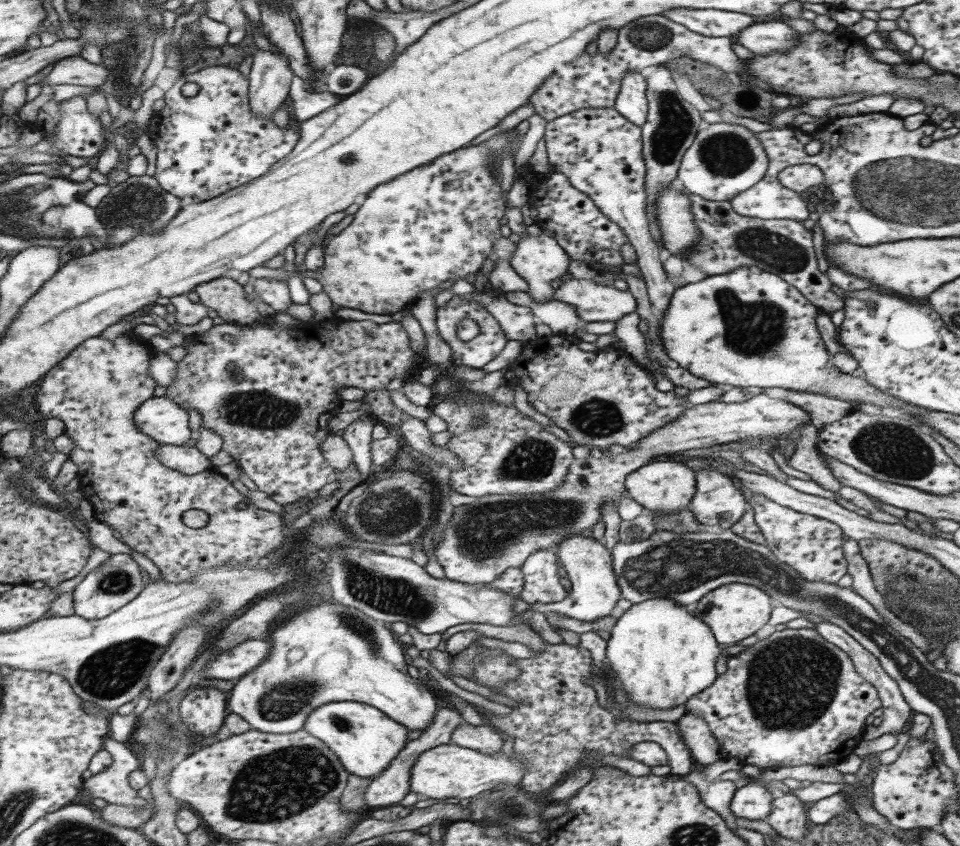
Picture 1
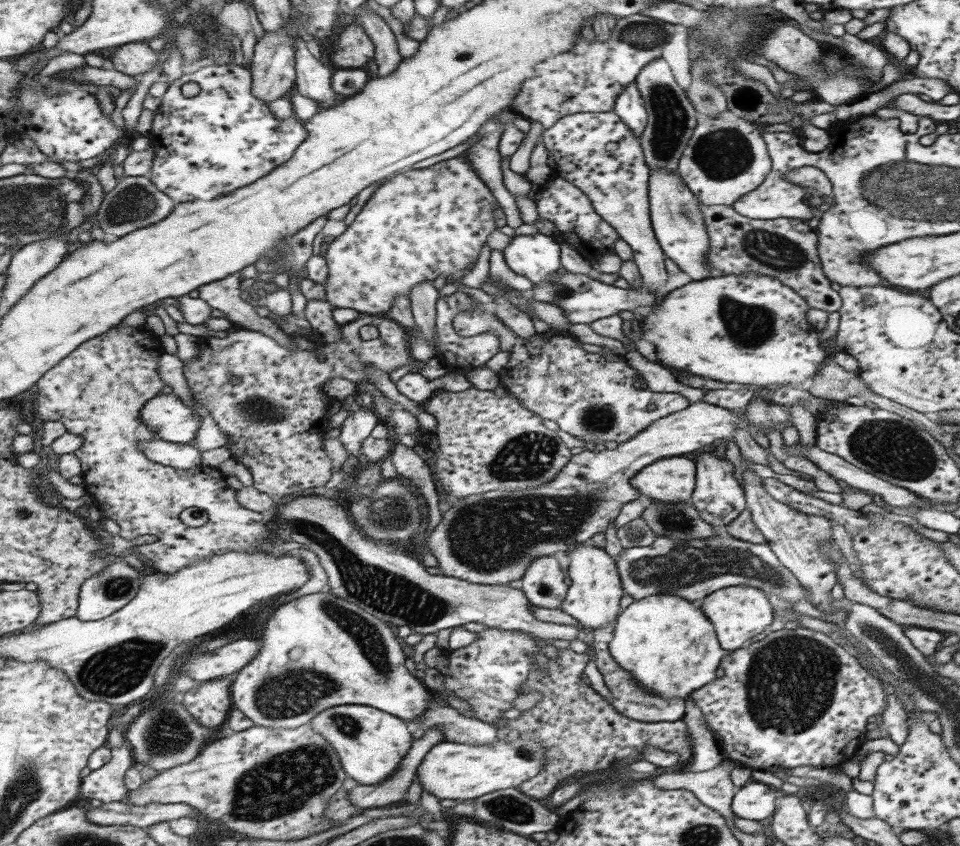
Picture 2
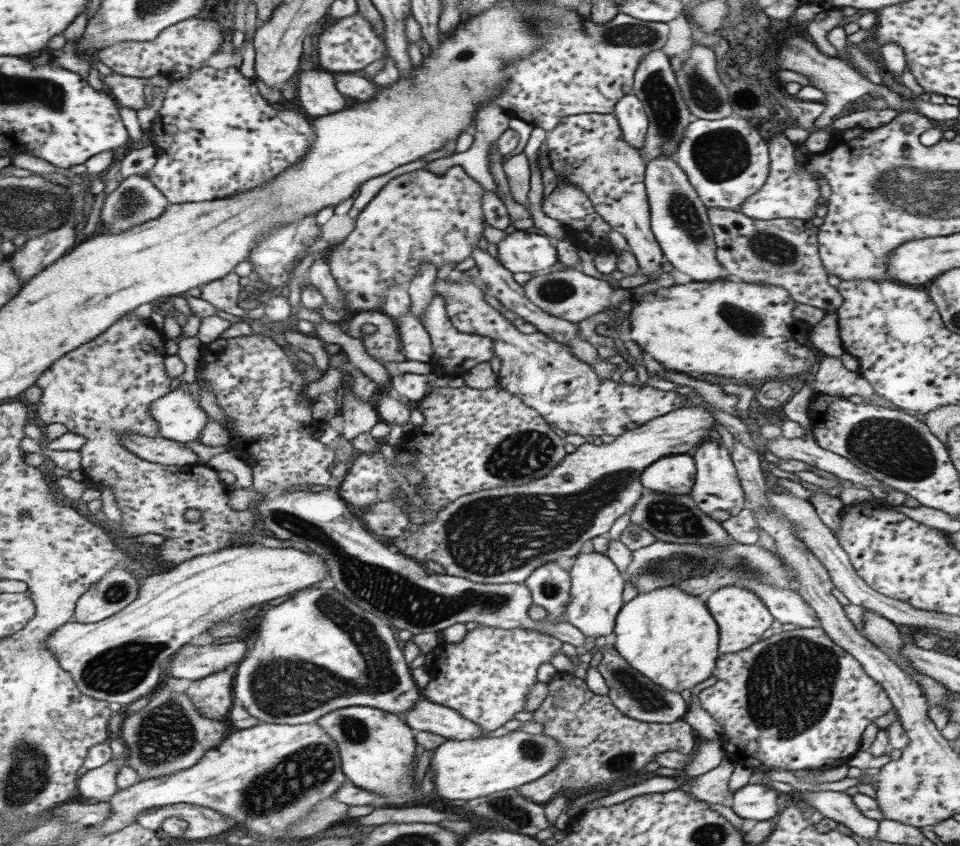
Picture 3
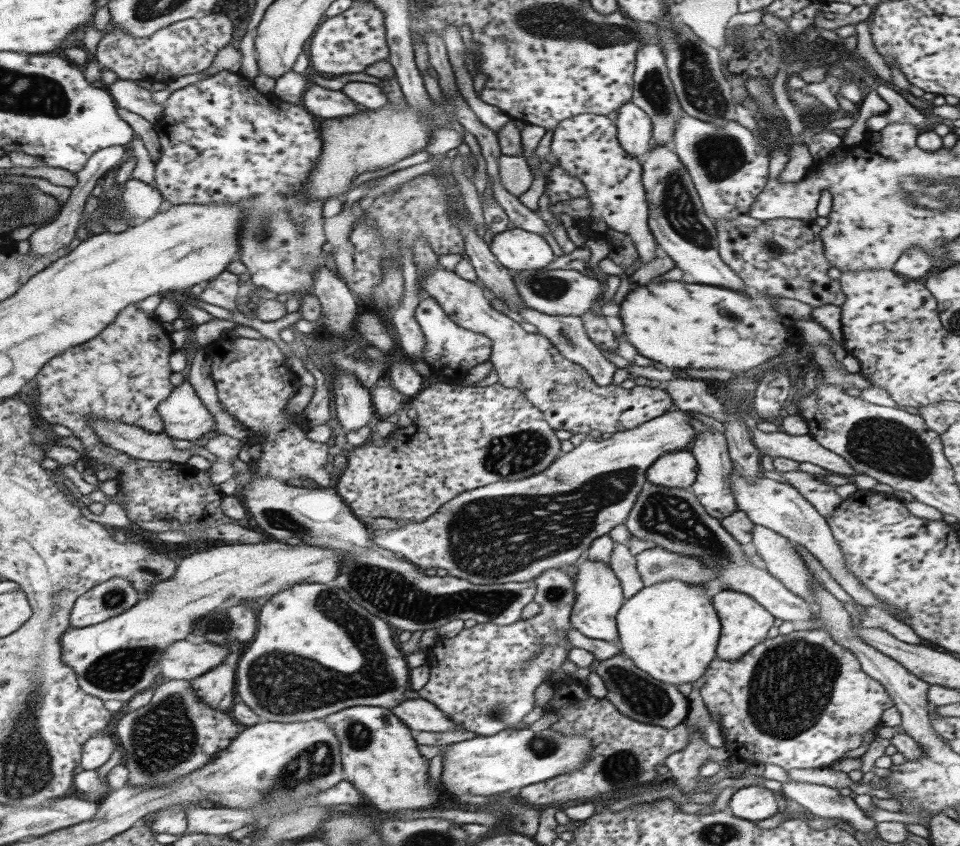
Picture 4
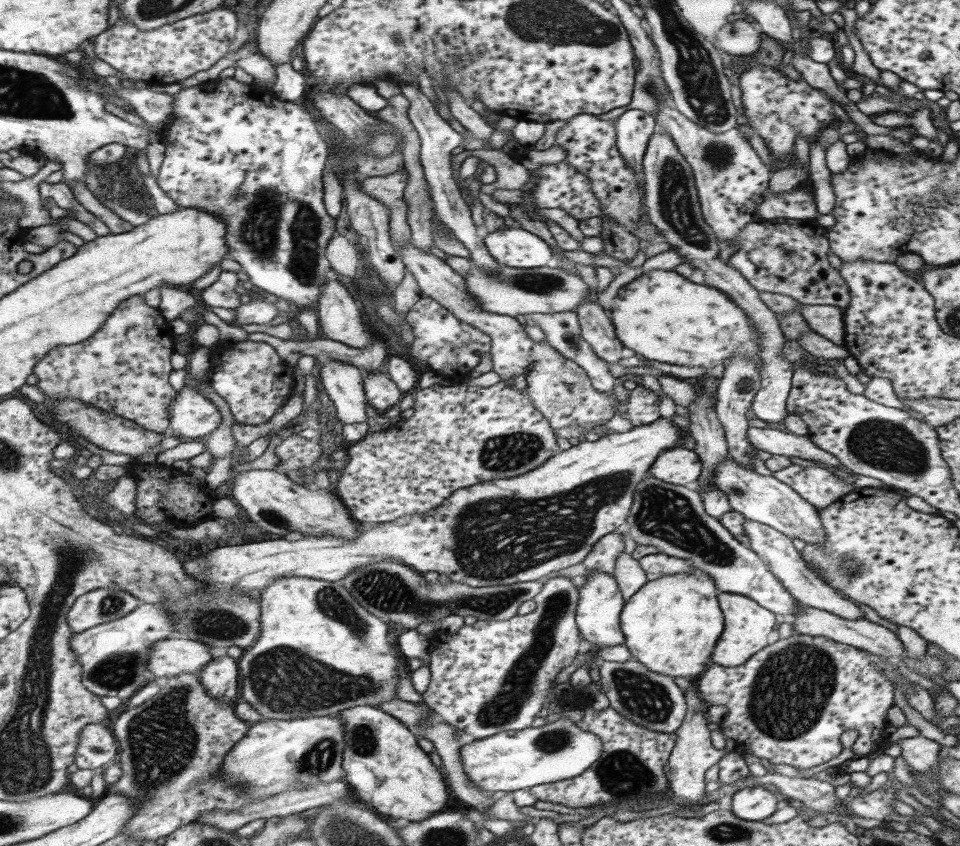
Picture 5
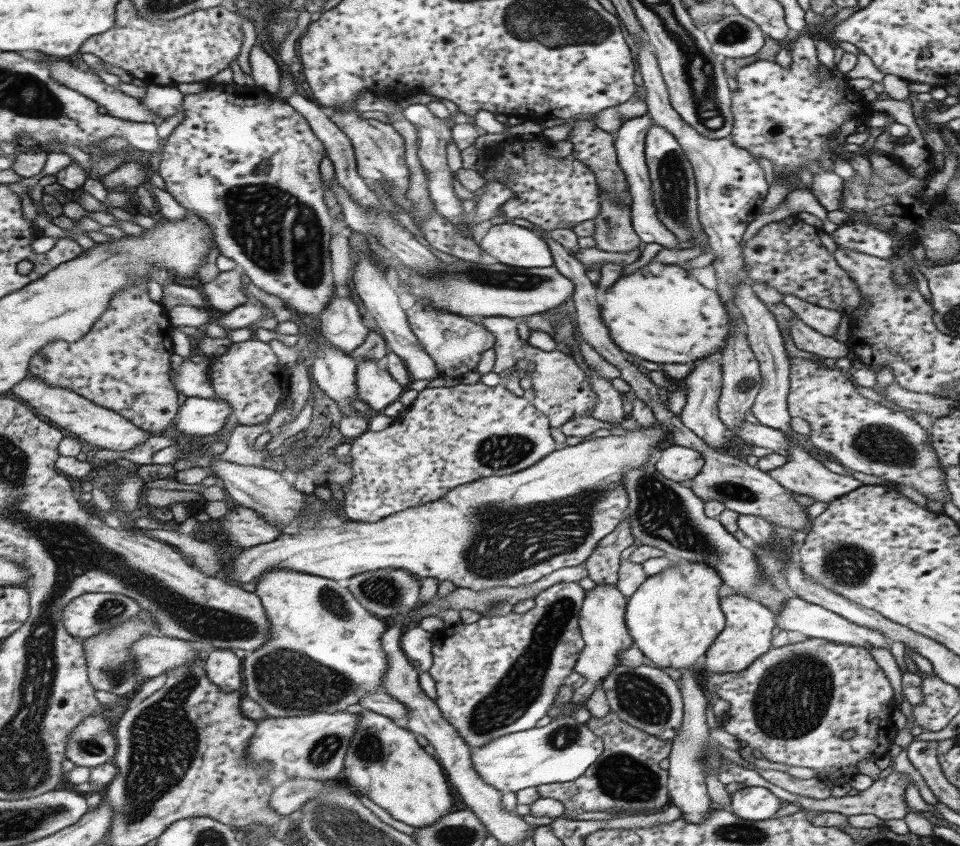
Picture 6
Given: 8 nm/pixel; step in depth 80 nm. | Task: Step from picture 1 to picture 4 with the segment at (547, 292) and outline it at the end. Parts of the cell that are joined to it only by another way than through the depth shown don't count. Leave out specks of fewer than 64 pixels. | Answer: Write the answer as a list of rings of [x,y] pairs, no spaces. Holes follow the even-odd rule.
[[[514,228],[489,240],[489,251],[508,270],[537,270],[553,261],[551,248],[541,235]]]

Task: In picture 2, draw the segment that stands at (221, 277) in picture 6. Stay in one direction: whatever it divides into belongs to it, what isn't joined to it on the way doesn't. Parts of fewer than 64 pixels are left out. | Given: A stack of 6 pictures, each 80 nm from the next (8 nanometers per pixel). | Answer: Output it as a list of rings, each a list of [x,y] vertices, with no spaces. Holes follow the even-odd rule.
[[[233,274],[215,283],[204,284],[198,288],[199,296],[208,302],[215,310],[220,310],[225,316],[235,323],[236,327],[242,327],[257,332],[263,332],[271,338],[275,338],[281,346],[296,349],[294,342],[273,322],[272,317],[261,317],[257,314],[255,304],[246,302],[241,298],[241,280]]]

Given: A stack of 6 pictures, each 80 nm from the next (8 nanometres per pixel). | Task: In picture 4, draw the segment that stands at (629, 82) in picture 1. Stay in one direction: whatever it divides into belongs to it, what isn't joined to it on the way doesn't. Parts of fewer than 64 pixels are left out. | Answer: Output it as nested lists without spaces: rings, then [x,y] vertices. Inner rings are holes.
[[[631,102],[617,108],[615,116],[616,137],[624,151],[635,158],[651,148],[651,123],[649,117]]]

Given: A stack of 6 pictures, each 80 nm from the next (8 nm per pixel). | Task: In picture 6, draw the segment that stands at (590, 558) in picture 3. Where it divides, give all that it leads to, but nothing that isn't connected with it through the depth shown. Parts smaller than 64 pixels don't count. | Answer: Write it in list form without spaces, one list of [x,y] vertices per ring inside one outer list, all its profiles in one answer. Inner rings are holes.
[[[596,584],[593,590],[585,593],[580,611],[578,612],[578,627],[584,646],[578,654],[572,671],[578,672],[586,681],[572,692],[570,702],[582,702],[593,692],[607,673],[617,665],[621,665],[616,657],[618,652],[628,649],[632,644],[631,637],[624,623],[626,598],[615,586]]]

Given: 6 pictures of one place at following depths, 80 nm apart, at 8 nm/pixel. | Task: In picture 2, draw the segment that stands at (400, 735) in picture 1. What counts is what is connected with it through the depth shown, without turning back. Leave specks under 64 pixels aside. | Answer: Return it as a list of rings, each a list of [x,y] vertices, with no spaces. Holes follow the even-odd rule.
[[[340,704],[326,708],[313,718],[311,726],[335,749],[347,778],[359,785],[388,779],[414,740],[409,725],[369,705]]]

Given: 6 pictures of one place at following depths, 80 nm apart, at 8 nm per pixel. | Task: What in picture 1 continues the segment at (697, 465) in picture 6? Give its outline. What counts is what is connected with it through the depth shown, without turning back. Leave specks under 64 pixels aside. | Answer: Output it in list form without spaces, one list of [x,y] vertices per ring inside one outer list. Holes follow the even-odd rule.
[[[672,457],[653,460],[631,472],[624,481],[625,496],[643,507],[646,513],[679,513],[686,509],[694,495],[695,476],[687,464]]]

